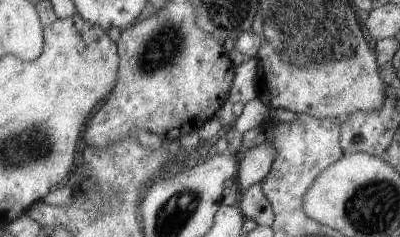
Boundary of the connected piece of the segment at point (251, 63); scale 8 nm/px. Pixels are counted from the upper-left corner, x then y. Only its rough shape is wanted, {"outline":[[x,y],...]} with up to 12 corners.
{"outline":[[257,57],[235,69],[228,101],[245,104],[259,95]]}

